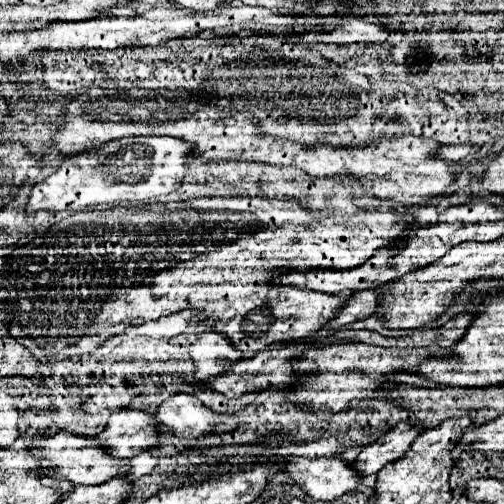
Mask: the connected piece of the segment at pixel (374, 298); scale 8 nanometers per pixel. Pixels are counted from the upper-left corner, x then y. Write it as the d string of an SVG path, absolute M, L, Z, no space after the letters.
M375 288L375 290L363 290L363 292L357 292L351 296L353 300L349 300L343 310L339 310L337 318L333 318L333 322L329 324L329 328L333 330L339 330L355 320L363 320L363 318L369 318L377 312L377 304L381 300L381 290Z

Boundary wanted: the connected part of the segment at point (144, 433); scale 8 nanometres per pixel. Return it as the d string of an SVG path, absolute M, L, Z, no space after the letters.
M123 408L111 414L111 422L95 438L103 448L109 448L111 456L127 458L133 456L133 448L147 450L159 446L157 434L159 428L153 418L145 416L141 410Z

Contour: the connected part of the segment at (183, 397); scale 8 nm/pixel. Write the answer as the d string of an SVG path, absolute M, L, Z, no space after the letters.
M171 394L155 412L155 420L177 438L195 438L209 432L235 430L235 416L219 416L193 394Z

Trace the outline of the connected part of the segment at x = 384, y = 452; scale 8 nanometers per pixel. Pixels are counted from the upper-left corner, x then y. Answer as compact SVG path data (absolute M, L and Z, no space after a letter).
M397 424L397 428L391 428L389 432L385 432L381 440L367 444L361 450L361 454L355 460L355 468L365 476L377 474L385 464L405 456L411 442L419 434L421 432L417 432L417 428L409 428L409 424Z

